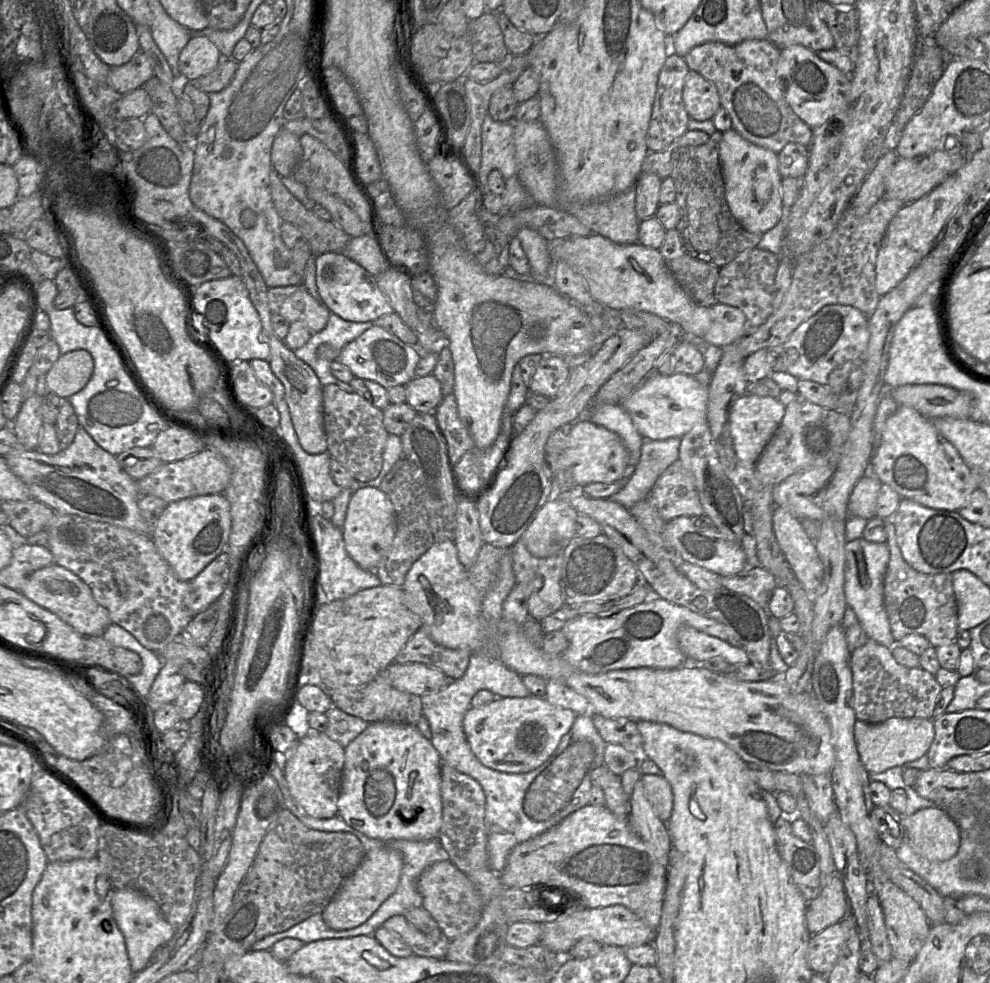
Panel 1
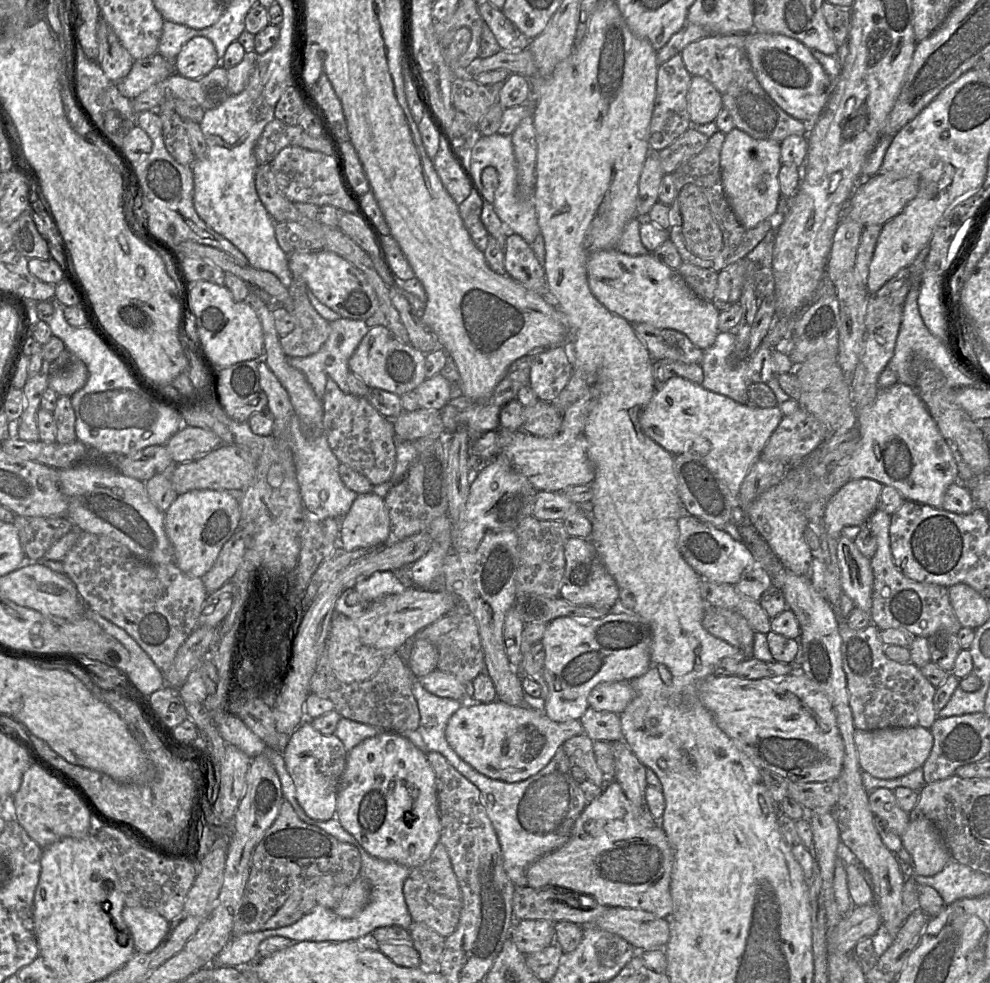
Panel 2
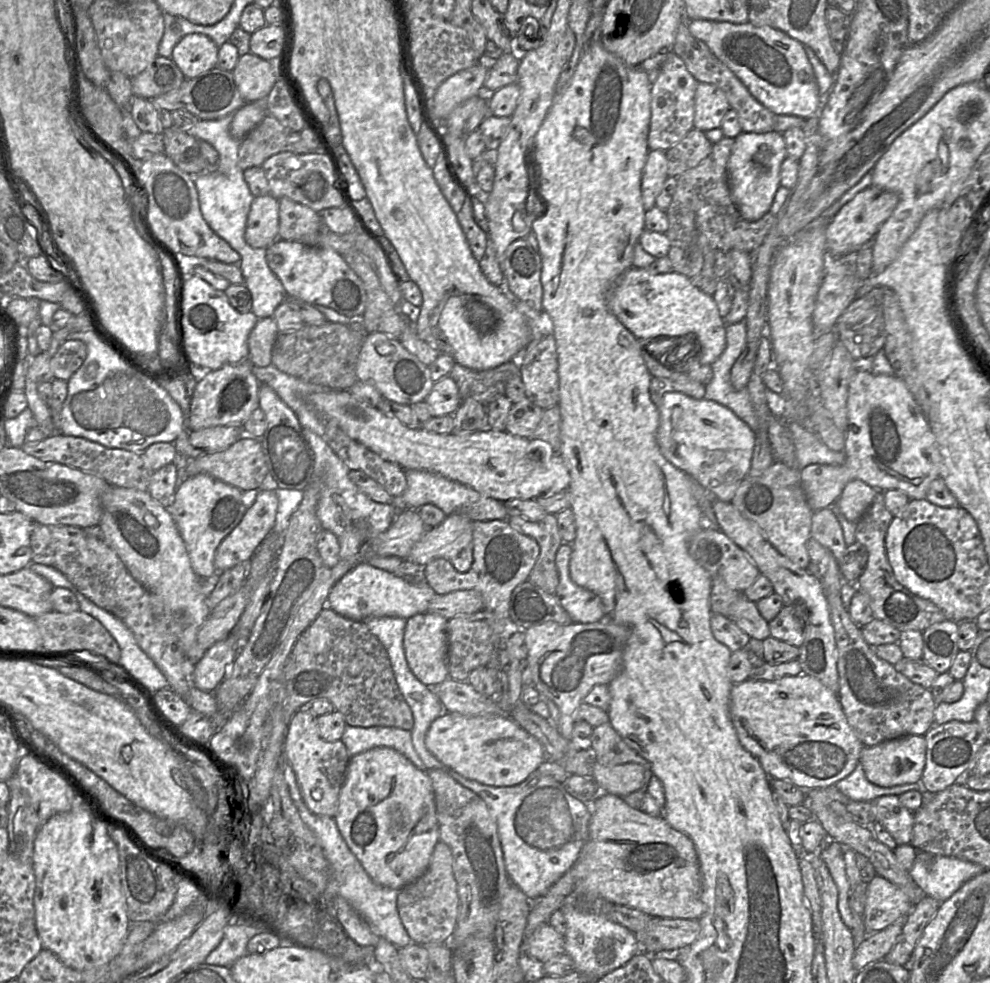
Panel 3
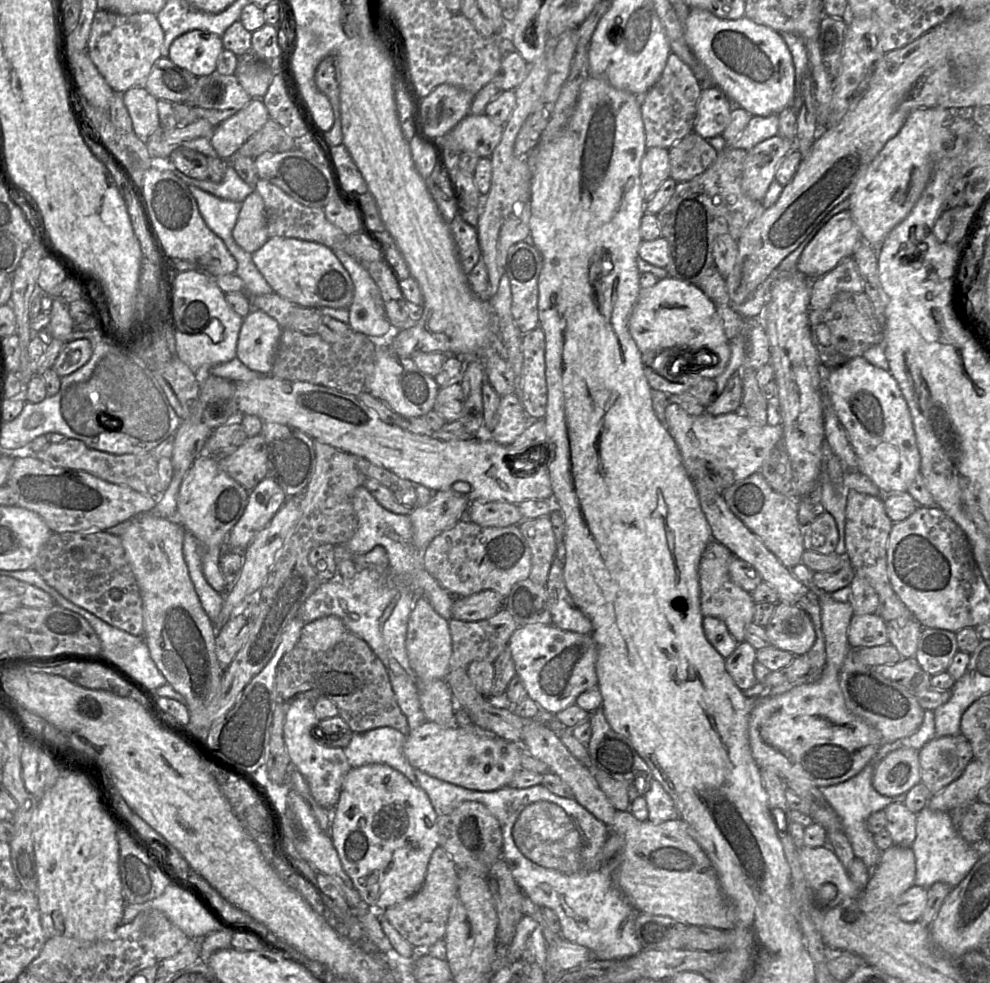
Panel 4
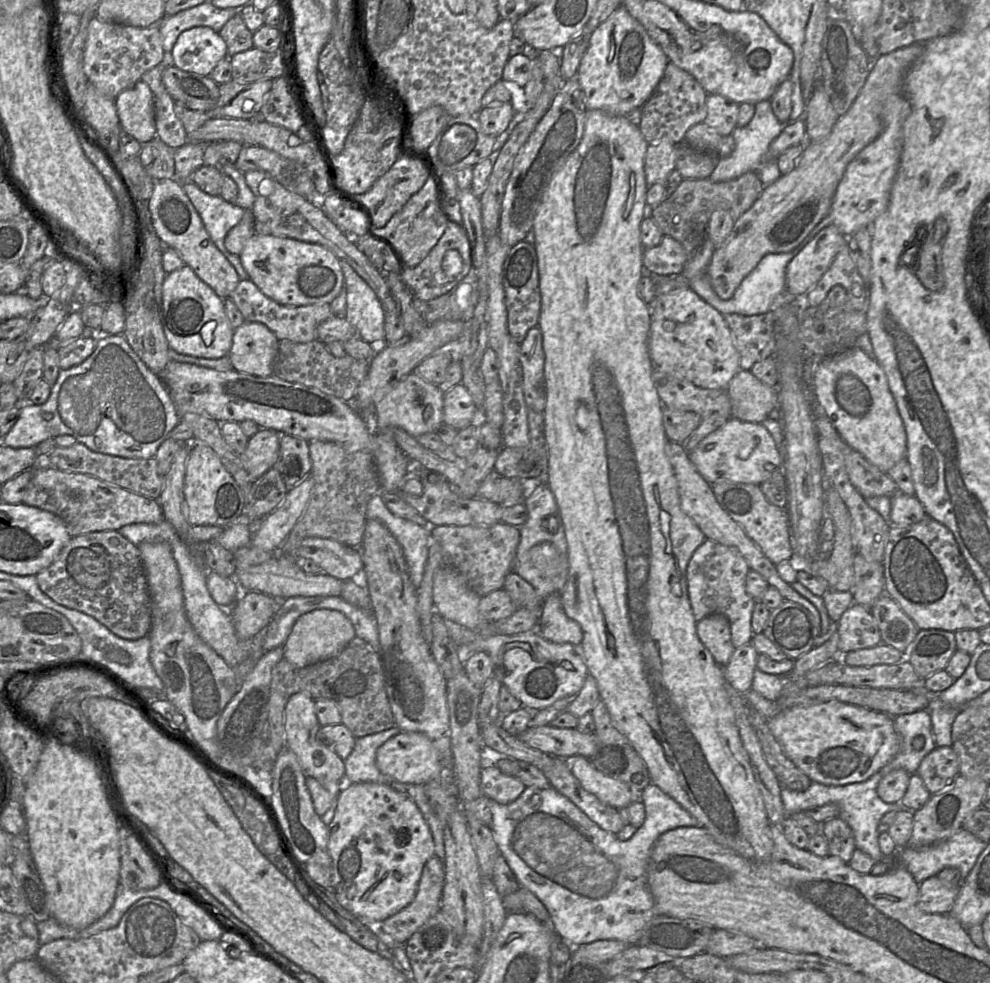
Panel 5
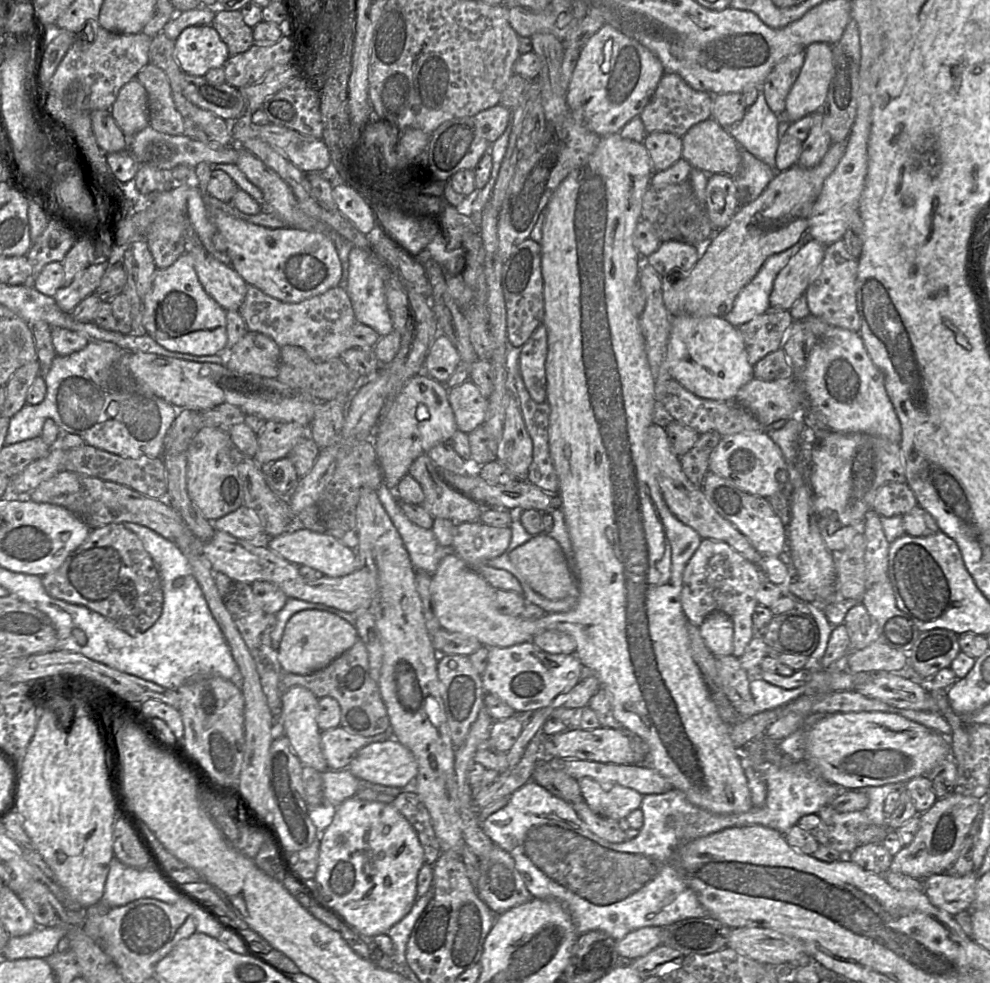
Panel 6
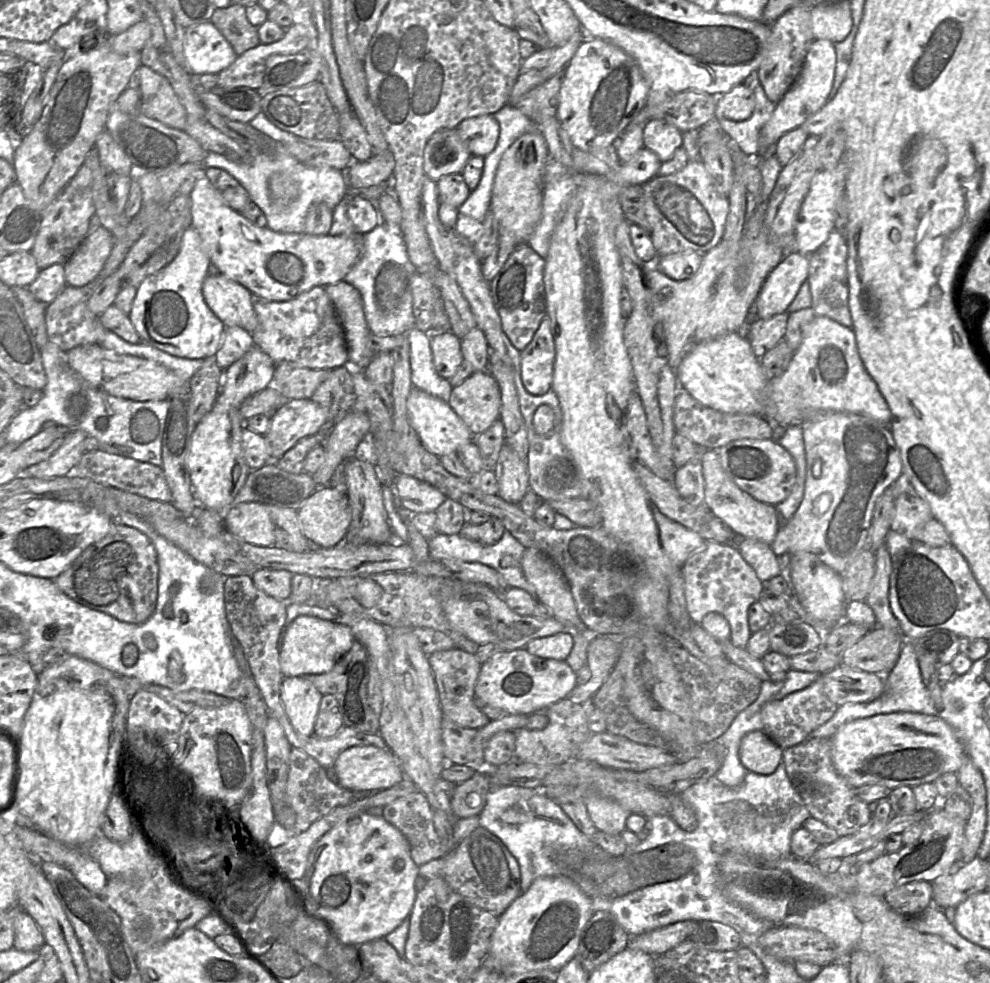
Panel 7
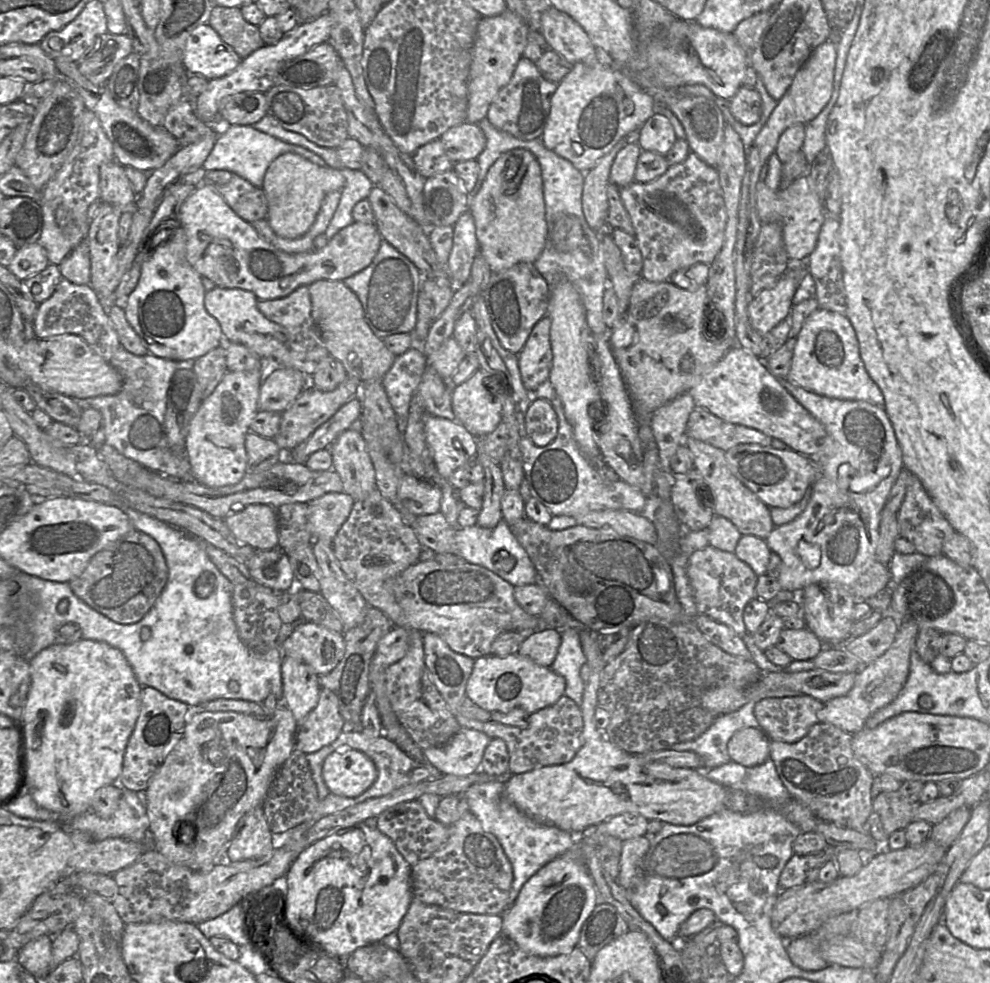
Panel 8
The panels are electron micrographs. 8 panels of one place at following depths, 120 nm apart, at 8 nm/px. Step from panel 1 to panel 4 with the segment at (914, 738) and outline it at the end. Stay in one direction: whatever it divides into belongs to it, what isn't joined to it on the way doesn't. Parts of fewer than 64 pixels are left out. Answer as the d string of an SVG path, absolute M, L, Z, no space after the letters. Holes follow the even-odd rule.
M900 748L888 753L876 766L872 784L881 795L894 797L907 793L921 782L919 751Z

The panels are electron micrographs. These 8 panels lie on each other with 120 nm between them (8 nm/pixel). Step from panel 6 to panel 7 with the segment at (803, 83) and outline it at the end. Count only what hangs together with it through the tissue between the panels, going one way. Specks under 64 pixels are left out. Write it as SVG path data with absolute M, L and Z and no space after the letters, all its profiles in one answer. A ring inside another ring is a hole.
M815 39L806 54L797 80L776 104L771 118L761 129L758 140L759 153L756 155L766 156L771 145L777 143L786 132L800 127L810 116L822 108L833 87L835 68L835 43L826 39Z

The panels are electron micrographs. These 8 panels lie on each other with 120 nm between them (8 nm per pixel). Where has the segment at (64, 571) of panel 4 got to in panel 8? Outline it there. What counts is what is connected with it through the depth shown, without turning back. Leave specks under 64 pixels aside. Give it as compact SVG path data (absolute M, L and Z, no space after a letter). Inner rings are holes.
M136 529L96 553L84 572L70 581L73 593L95 611L123 625L139 622L153 607L168 580L168 567L155 539Z

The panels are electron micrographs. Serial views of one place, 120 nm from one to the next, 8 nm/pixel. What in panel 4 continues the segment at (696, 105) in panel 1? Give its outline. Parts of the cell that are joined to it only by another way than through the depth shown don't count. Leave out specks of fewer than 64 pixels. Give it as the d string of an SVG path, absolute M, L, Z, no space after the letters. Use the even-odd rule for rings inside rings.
M703 87L698 101L694 132L705 140L722 135L731 121L733 106L718 87Z

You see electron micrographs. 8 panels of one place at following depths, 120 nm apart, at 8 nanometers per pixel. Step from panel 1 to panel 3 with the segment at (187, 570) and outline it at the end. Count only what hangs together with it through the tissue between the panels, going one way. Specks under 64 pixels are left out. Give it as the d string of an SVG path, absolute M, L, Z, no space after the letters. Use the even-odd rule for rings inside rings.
M197 474L181 483L175 492L173 504L166 508L186 545L192 569L200 578L210 578L216 574L216 549L238 525L246 511L242 492L208 474Z

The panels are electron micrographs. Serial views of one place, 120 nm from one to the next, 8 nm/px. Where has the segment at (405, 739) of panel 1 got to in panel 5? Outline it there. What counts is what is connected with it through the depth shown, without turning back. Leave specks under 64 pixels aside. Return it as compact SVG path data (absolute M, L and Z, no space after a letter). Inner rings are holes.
M346 782L337 795L337 805L334 816L327 826L328 829L328 852L332 859L331 889L338 902L356 917L367 917L376 922L383 922L388 917L396 914L415 898L419 880L425 863L434 855L434 841L429 825L415 802L405 793L399 792L392 787L375 782Z

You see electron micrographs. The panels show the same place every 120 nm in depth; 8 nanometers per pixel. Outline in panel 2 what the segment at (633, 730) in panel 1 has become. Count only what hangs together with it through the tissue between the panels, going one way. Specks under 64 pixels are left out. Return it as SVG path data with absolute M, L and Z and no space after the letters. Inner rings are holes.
M588 707L580 718L583 734L591 740L616 742L623 740L620 715Z

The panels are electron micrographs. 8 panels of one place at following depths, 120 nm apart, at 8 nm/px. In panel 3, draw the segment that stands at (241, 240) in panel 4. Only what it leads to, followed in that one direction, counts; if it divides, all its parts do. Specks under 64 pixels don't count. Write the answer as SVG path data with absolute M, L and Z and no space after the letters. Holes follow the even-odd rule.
M271 195L255 197L247 216L244 238L253 248L267 248L278 239L279 205Z

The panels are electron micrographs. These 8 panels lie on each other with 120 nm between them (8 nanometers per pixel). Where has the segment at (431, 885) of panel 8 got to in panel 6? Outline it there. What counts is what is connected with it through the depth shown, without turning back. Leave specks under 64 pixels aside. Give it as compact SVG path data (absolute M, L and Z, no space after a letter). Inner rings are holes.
M498 845L480 860L480 877L475 889L496 915L534 898L526 888L513 857Z

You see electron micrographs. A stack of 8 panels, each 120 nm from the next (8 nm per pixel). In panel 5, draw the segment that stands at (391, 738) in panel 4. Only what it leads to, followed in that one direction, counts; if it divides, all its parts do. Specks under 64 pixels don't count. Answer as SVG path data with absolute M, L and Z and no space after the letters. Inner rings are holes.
M393 727L382 732L358 737L352 752L344 760L346 782L385 784L408 795L410 783L398 782L393 777L381 773L376 766L378 748L388 739L401 732L398 727Z

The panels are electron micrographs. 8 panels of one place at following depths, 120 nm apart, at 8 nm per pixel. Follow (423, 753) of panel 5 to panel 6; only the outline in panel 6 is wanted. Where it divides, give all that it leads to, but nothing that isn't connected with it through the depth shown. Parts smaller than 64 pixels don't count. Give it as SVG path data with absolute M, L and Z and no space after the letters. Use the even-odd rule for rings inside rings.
M397 739L372 742L362 747L347 769L358 779L393 787L404 787L418 773L414 755Z

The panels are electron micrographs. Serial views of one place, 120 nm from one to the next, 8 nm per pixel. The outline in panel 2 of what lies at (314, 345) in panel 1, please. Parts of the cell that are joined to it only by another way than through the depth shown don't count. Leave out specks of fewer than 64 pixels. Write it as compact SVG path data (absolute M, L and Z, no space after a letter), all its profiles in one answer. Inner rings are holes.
M343 317L329 322L329 327L330 333L328 339L317 353L307 357L288 358L288 363L305 375L315 395L319 399L322 399L324 396L328 380L334 381L343 393L349 393L349 387L346 381L350 373L348 361L363 337L369 331L365 321L346 319Z

